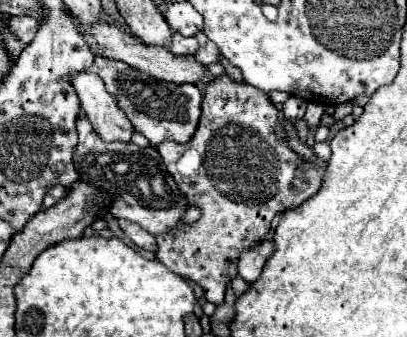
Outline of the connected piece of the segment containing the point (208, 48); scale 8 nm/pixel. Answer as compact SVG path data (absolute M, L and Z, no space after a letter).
M203 33L197 35L199 39L199 51L195 53L197 61L201 61L203 65L211 65L211 63L217 63L221 59L221 53L217 49L217 45L213 41L207 41L207 37Z

